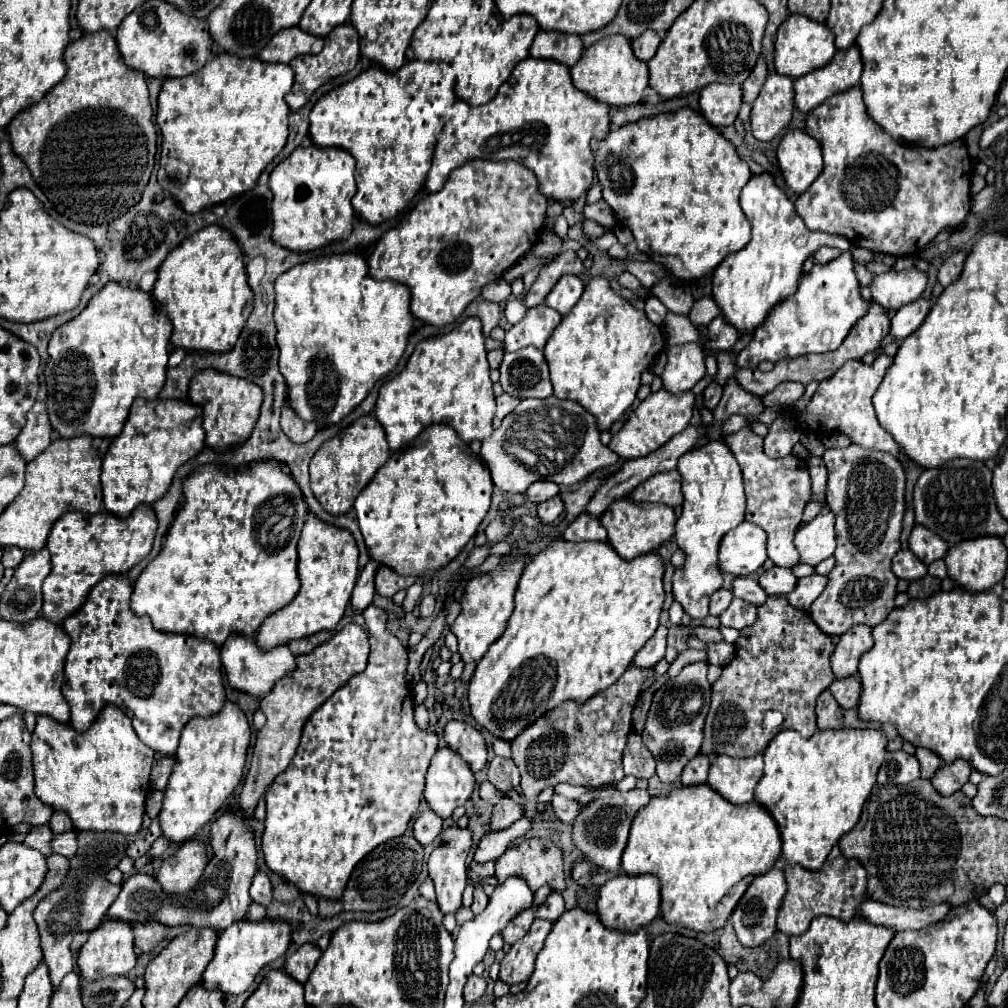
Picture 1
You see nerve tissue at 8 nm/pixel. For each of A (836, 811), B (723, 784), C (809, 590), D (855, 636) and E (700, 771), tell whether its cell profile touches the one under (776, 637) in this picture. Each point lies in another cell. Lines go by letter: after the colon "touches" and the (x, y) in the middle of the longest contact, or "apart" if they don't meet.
A: touches (798, 732)
B: touches (736, 756)
C: touches (793, 605)
D: touches (830, 663)
E: touches (705, 753)

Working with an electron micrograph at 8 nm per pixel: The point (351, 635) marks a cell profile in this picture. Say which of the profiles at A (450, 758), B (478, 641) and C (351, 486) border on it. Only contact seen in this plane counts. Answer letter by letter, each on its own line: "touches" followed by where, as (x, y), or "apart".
A: apart
B: apart
C: apart

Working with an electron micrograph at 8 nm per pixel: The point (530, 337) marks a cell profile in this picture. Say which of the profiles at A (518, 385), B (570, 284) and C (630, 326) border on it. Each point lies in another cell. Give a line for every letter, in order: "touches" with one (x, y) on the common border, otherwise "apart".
A: touches (524, 347)
B: touches (553, 309)
C: touches (551, 333)

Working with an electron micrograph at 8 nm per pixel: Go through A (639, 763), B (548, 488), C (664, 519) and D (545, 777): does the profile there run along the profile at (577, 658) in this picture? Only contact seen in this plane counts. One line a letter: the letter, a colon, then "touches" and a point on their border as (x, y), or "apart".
A: apart
B: apart
C: touches (623, 557)
D: touches (573, 699)

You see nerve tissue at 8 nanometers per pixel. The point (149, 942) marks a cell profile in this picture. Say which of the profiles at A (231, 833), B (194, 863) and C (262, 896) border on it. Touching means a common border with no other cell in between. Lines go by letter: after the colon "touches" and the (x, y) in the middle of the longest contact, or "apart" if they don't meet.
A: touches (148, 920)
B: apart
C: apart

